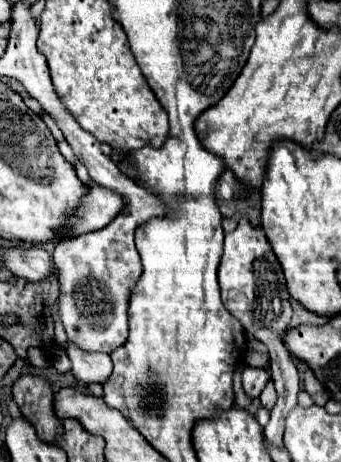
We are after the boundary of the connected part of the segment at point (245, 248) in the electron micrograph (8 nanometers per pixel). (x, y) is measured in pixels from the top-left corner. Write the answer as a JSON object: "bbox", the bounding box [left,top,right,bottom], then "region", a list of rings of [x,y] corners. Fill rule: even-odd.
{"bbox":[219,220,299,446],"region":[[[239,220],[237,230],[225,234],[225,248],[219,264],[219,286],[225,308],[243,324],[247,334],[257,336],[257,340],[261,340],[269,348],[271,378],[277,388],[277,404],[271,410],[269,424],[265,426],[265,438],[269,444],[283,446],[285,418],[297,406],[297,392],[299,392],[297,366],[281,340],[281,334],[287,330],[291,320],[291,302],[281,264],[265,232],[259,226],[257,228],[249,226],[249,220]]]}

